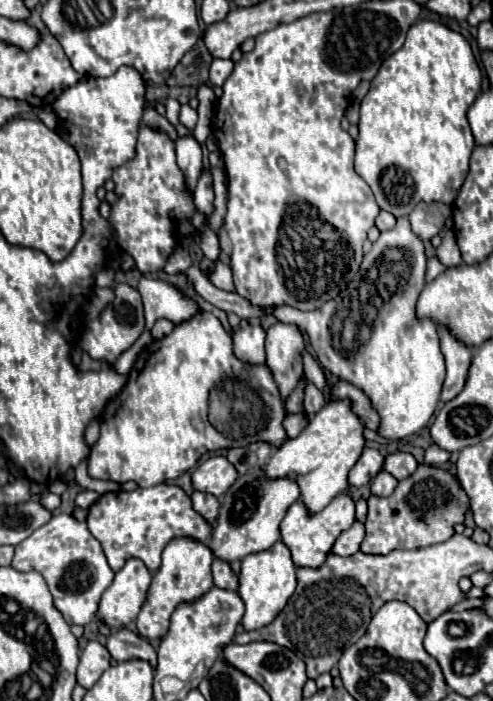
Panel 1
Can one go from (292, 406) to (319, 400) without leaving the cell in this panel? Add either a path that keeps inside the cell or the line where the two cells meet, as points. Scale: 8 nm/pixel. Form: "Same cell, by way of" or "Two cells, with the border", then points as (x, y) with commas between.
Two cells, with the border (303, 413), (303, 401), (307, 381)

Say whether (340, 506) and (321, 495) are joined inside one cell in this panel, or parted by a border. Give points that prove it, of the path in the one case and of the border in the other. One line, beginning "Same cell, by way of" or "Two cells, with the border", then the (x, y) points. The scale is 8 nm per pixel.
Two cells, with the border (301, 499), (311, 513), (316, 513), (328, 506), (338, 494), (344, 493)

